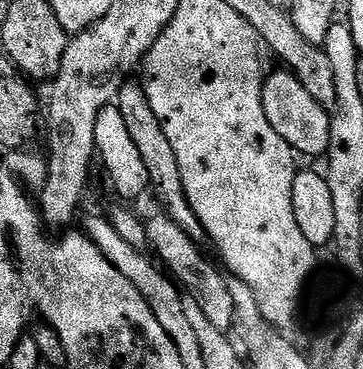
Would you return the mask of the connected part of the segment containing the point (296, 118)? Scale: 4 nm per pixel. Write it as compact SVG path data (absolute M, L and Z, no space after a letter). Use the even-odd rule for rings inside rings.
M279 69L264 80L264 108L266 121L274 125L274 133L282 137L293 149L293 152L304 155L323 156L330 145L332 118L329 108L323 107L306 91L306 85L287 69Z

